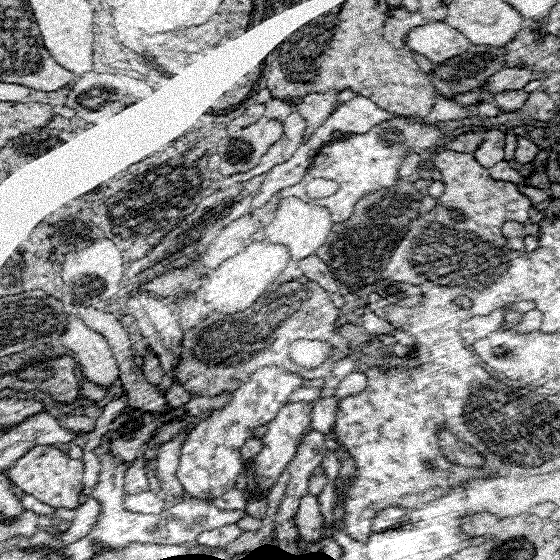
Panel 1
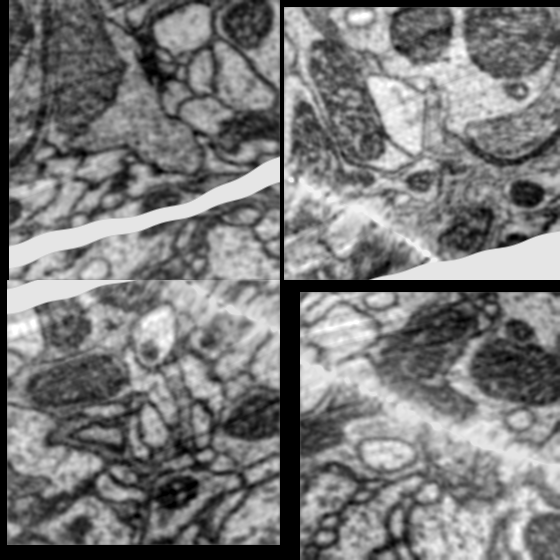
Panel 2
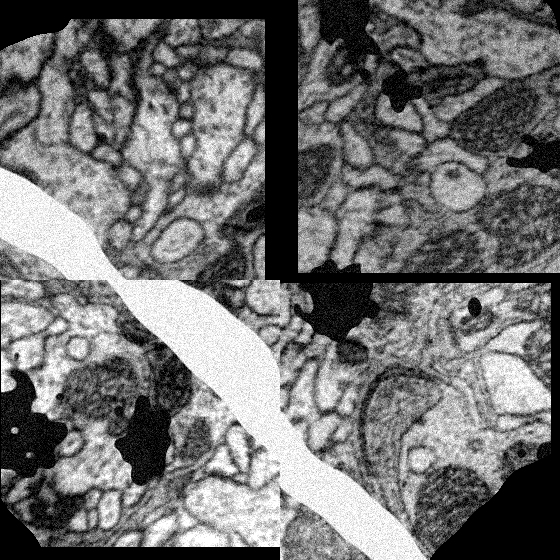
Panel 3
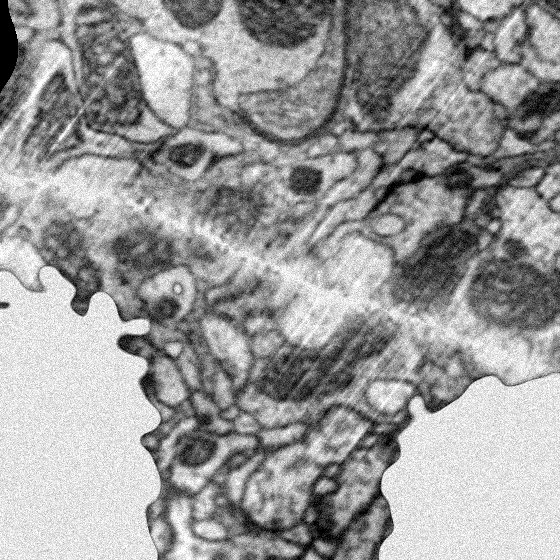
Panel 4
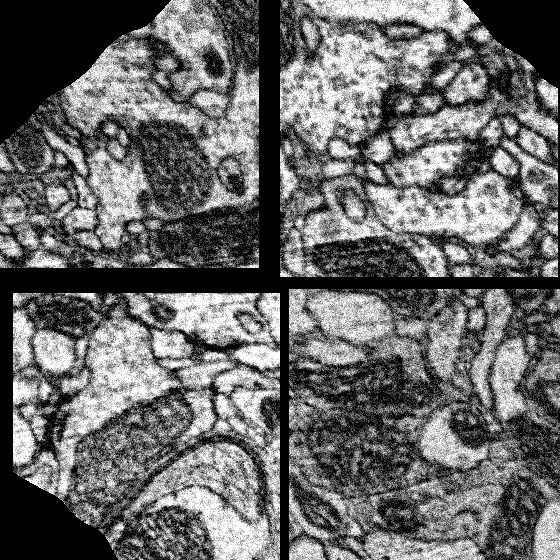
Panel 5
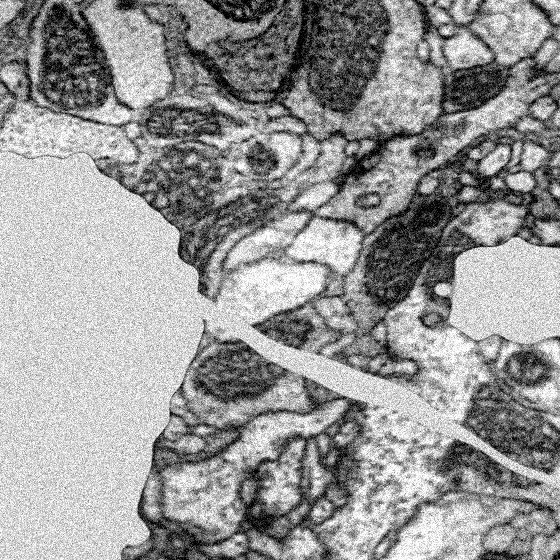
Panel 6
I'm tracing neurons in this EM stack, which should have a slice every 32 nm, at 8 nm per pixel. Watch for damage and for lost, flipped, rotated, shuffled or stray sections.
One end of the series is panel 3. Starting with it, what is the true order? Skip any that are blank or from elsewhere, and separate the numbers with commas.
3, 2, 4, 1, 5, 6

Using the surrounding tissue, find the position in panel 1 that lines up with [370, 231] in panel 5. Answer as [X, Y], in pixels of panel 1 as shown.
[276, 348]

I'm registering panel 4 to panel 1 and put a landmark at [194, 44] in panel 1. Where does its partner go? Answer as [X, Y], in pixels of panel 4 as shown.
[289, 100]

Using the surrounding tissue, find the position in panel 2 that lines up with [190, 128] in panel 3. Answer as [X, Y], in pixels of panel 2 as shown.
[318, 535]

